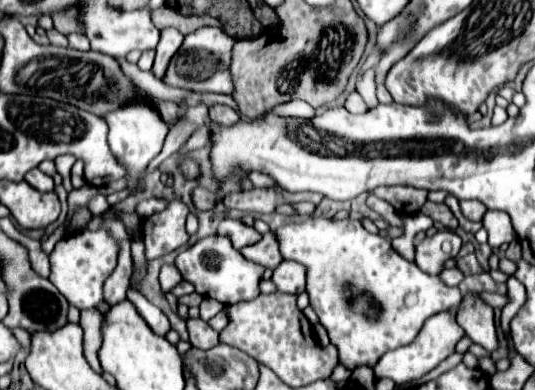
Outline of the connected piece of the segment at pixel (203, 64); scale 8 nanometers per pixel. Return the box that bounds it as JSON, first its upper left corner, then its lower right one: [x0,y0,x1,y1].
[166,28,234,94]

